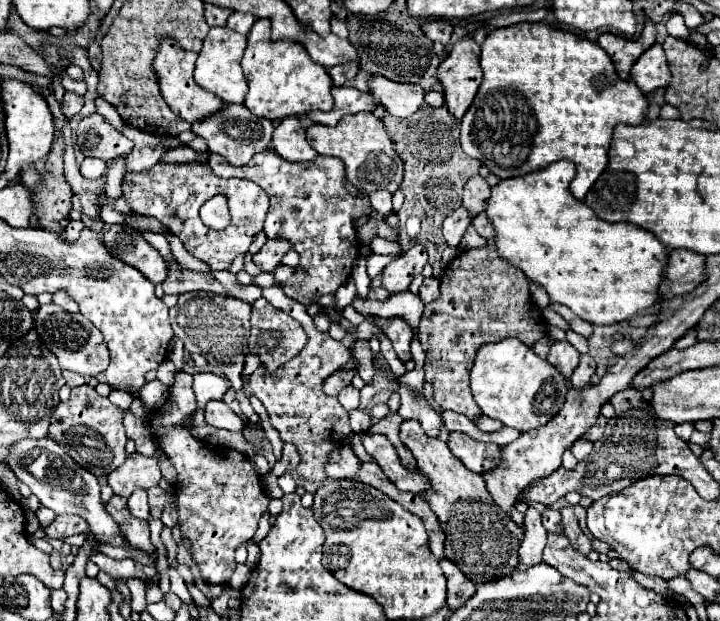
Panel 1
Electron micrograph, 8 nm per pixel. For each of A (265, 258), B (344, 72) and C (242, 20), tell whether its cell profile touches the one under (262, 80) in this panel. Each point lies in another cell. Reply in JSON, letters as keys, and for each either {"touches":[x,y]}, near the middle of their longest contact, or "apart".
{"A":"apart","B":{"touches":[330,77]},"C":{"touches":[251,26]}}

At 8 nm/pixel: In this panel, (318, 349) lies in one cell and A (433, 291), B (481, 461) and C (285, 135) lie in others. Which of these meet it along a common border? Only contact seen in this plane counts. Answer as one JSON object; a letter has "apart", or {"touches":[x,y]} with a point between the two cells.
{"A":"apart","B":"apart","C":"apart"}

